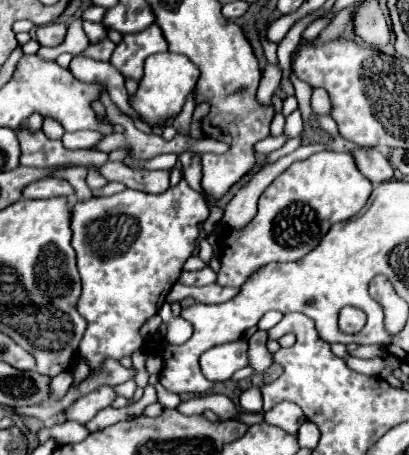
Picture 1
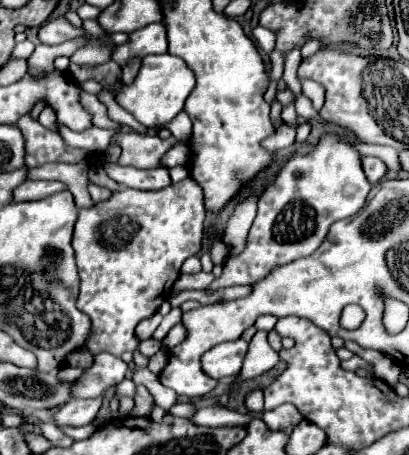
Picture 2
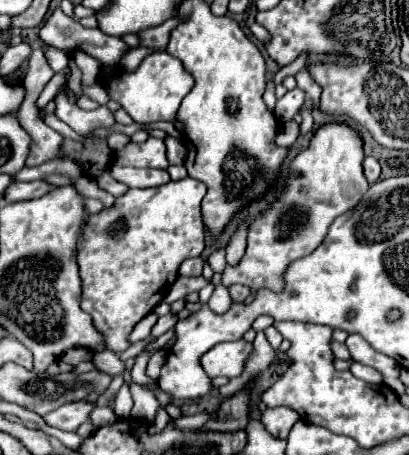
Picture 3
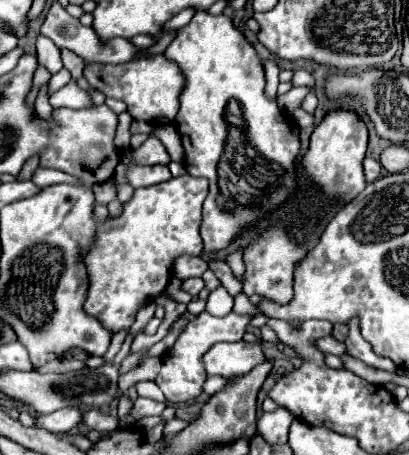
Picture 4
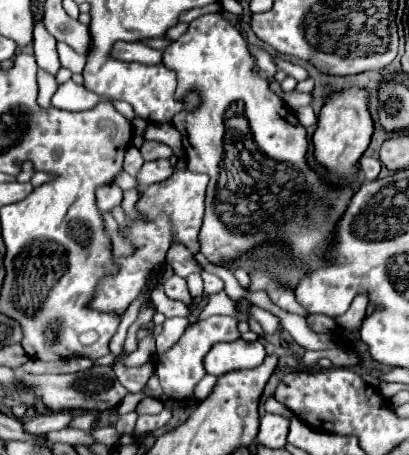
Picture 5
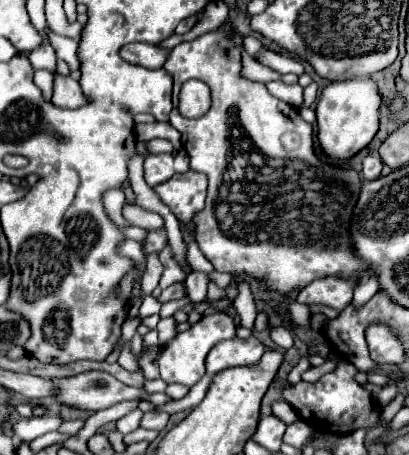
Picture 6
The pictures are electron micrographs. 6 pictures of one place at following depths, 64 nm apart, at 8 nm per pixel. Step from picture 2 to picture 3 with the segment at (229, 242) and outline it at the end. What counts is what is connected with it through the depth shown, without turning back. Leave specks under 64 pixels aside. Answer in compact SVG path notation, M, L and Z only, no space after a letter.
M240 226L238 232L232 236L228 248L226 248L226 262L230 266L236 266L240 262L240 258L244 256L244 250L246 250L246 226Z

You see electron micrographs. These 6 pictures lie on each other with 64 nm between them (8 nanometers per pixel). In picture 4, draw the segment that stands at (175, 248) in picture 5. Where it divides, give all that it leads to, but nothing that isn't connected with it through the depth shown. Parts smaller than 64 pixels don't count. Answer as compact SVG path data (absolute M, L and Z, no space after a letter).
M176 256L174 262L174 276L180 280L186 280L190 276L202 276L208 268L208 262L204 258L192 258L192 256Z

